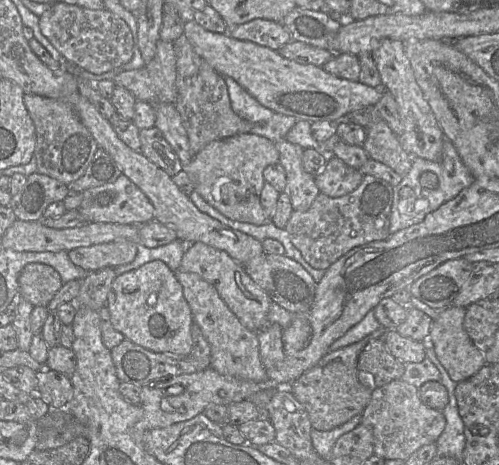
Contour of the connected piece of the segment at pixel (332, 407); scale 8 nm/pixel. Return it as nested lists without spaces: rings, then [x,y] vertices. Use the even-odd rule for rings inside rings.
[[[380,329],[356,343],[328,351],[313,368],[288,385],[288,389],[307,411],[313,429],[332,430],[352,417],[362,415],[370,402],[372,390],[362,385],[358,379],[358,357],[370,340],[383,338],[385,331],[385,329]]]

